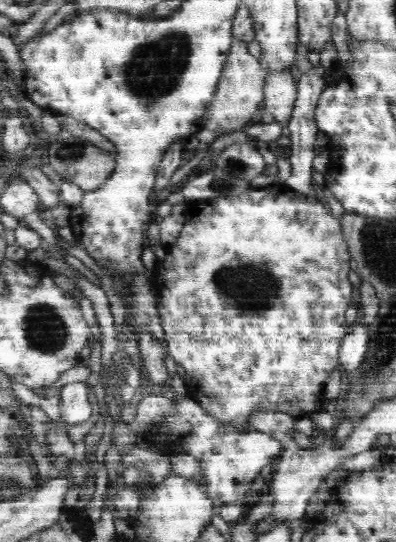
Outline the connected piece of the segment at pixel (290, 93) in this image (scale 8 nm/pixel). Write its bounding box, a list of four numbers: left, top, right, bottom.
[263,73,297,126]

